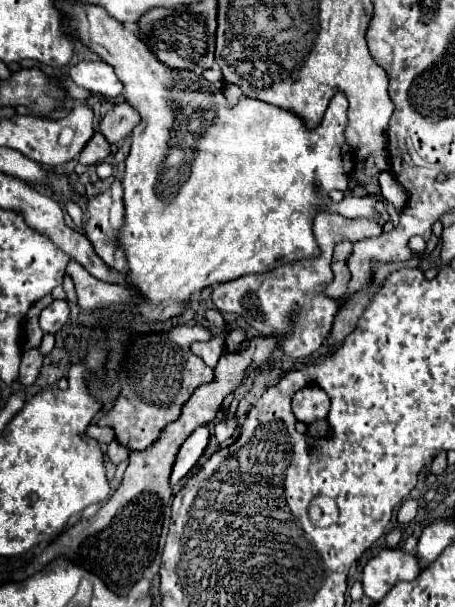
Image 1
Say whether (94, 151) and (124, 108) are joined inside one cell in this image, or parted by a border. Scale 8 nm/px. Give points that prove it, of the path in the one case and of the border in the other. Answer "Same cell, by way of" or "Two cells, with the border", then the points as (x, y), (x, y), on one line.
Two cells, with the border (98, 132), (101, 133), (101, 135), (103, 135), (103, 137), (105, 137), (105, 139), (110, 144), (113, 145)

